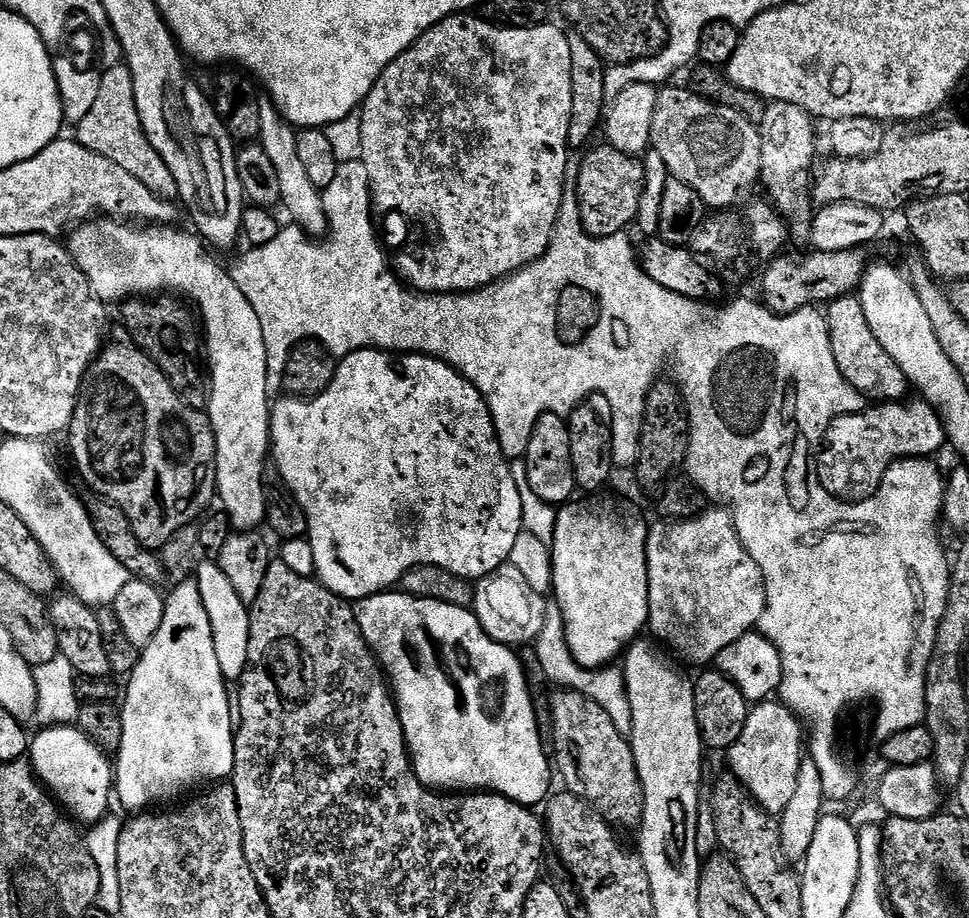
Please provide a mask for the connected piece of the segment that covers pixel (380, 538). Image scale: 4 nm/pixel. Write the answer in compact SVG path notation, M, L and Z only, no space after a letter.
M364 348L361 352L351 352L337 363L336 376L324 392L311 398L283 399L277 404L275 401L270 408L270 456L308 519L306 539L312 543L314 550L315 579L325 584L334 595L349 602L379 596L399 585L400 579L411 568L423 564L442 566L442 570L450 570L450 574L461 578L469 576L469 581L475 582L509 563L508 555L510 550L514 550L514 538L518 538L524 527L522 498L518 494L518 486L514 486L512 469L500 449L496 427L482 394L445 360L419 354L389 355L378 348Z

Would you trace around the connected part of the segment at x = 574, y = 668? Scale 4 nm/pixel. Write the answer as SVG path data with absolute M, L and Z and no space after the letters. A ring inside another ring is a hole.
M555 602L549 603L546 610L546 622L534 642L535 648L536 660L540 663L541 670L556 683L556 686L598 702L598 706L602 706L602 710L610 714L610 722L614 722L616 729L622 735L631 737L632 703L628 697L628 685L624 683L623 671L616 666L587 668L576 661L566 638L564 615L560 613L560 605Z

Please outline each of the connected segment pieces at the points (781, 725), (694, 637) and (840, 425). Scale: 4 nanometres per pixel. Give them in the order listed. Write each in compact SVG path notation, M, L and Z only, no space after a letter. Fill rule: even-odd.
M757 703L749 711L746 718L746 730L742 730L742 738L738 738L736 745L727 753L728 760L732 763L732 768L730 768L731 775L736 776L743 782L745 790L773 818L779 817L780 813L786 810L786 806L790 806L790 797L794 795L794 786L798 786L798 770L802 759L800 747L803 744L805 747L806 744L806 732L805 729L804 732L800 729L800 723L802 724L801 717L782 703Z
M712 506L687 520L653 523L648 530L648 622L647 627L661 645L692 664L708 666L730 642L738 642L759 625L766 602L764 575L744 549L736 533L732 514L723 506Z
M923 398L909 404L880 402L847 416L837 416L824 434L823 447L818 452L820 484L831 496L845 502L875 493L884 479L884 471L893 463L892 452L884 444L896 444L897 457L932 458L946 444L946 425L936 409ZM904 428L912 437L904 433ZM920 428L924 428L920 432ZM856 446L856 448L854 448Z

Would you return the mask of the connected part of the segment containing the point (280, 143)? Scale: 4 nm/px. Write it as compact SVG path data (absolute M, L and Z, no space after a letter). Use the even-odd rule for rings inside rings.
M270 102L261 103L260 118L262 130L258 142L266 150L266 154L270 154L270 162L274 162L274 171L278 174L278 186L281 187L282 208L292 215L291 223L295 227L301 228L313 238L323 237L328 230L328 219L323 209L322 192L310 182L305 166L298 158L297 129L293 128Z

